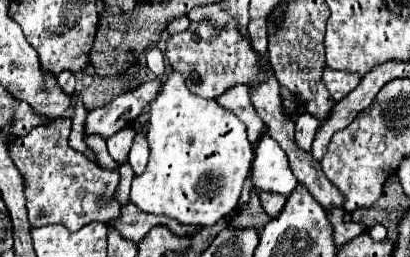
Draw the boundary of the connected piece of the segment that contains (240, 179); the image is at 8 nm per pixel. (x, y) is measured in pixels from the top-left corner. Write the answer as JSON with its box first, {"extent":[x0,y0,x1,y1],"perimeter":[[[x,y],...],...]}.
{"extent":[131,72,253,226],"perimeter":[[[169,72],[159,96],[155,98],[155,102],[151,102],[147,140],[151,148],[147,170],[143,172],[143,176],[137,176],[131,186],[131,202],[135,206],[139,206],[143,212],[169,216],[181,224],[191,226],[215,224],[217,220],[233,212],[253,160],[251,142],[247,140],[243,122],[235,114],[223,110],[215,100],[195,96],[185,86],[183,76]]]}

